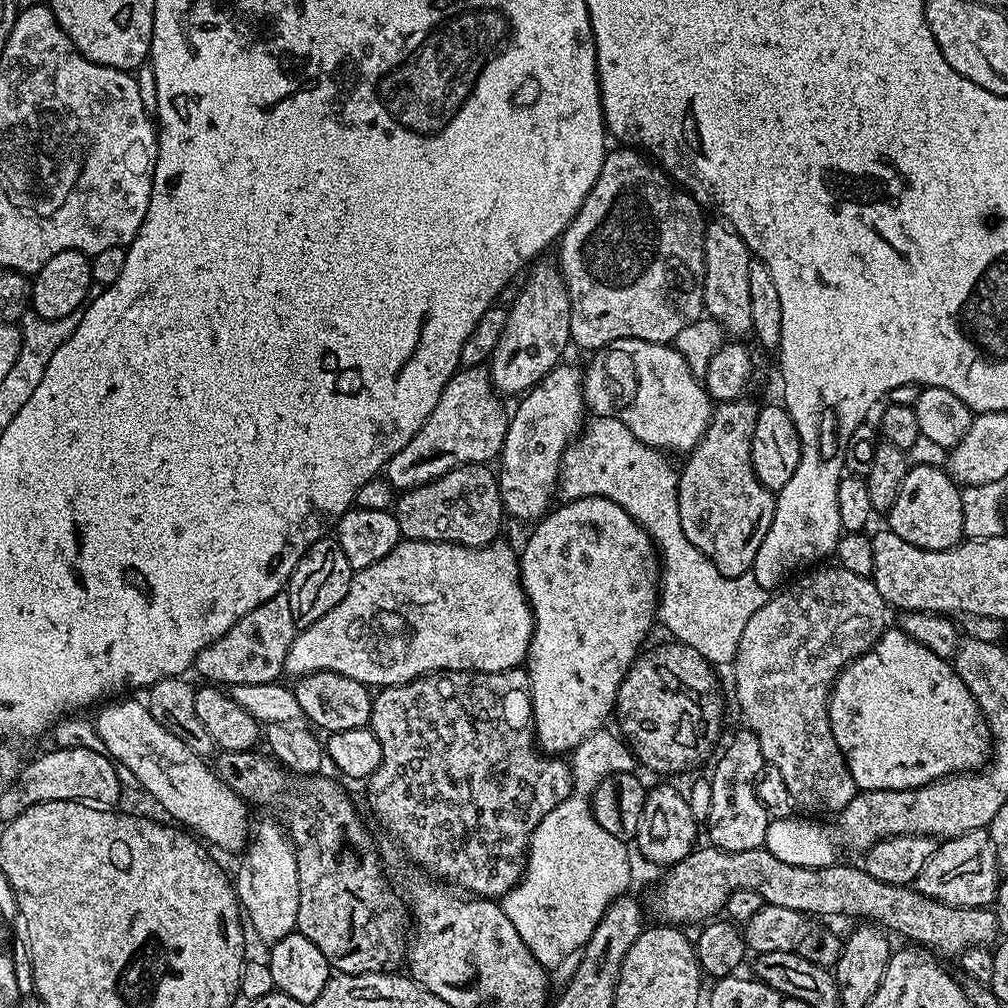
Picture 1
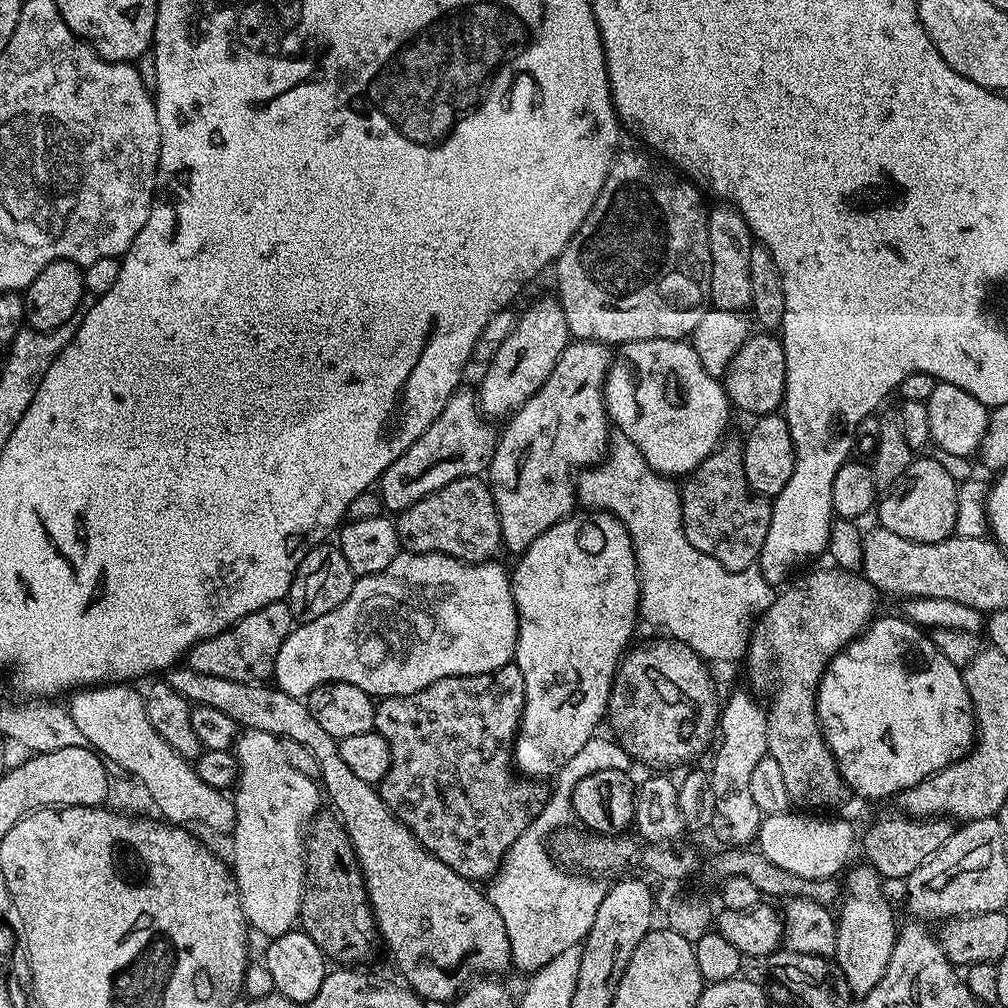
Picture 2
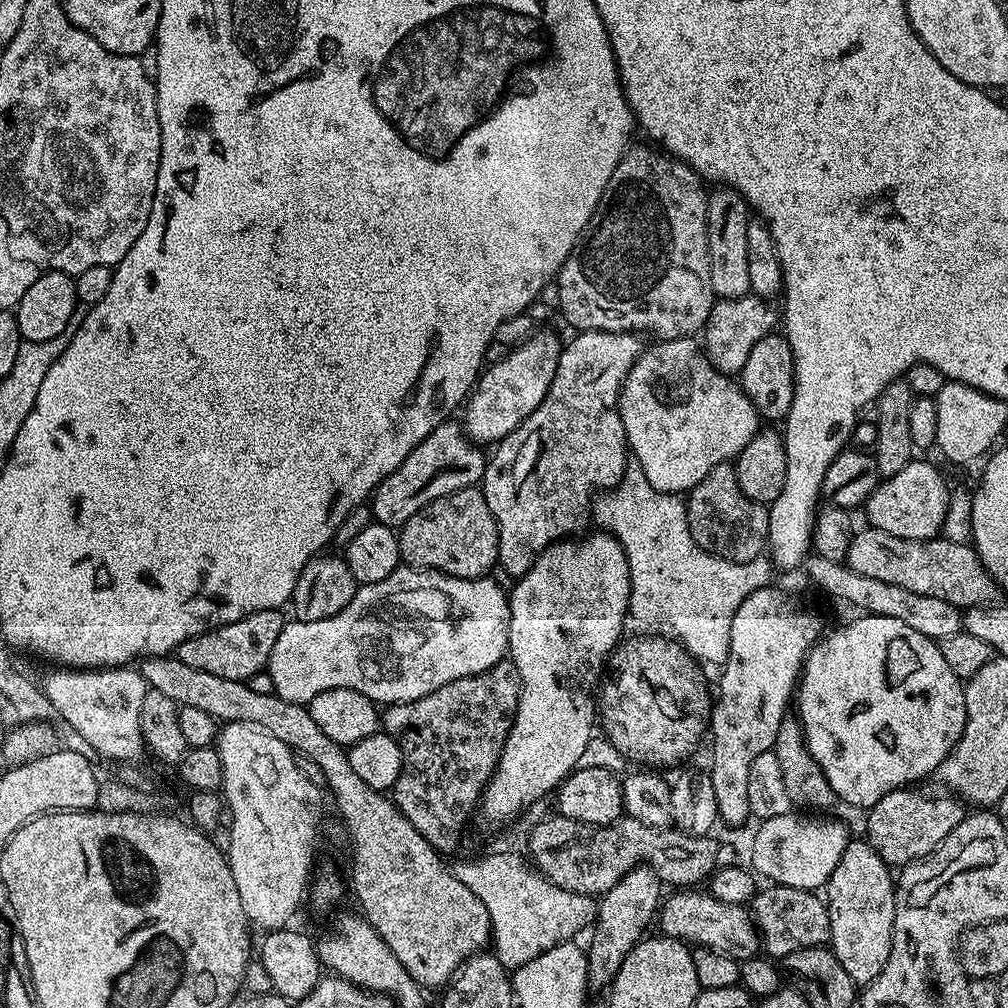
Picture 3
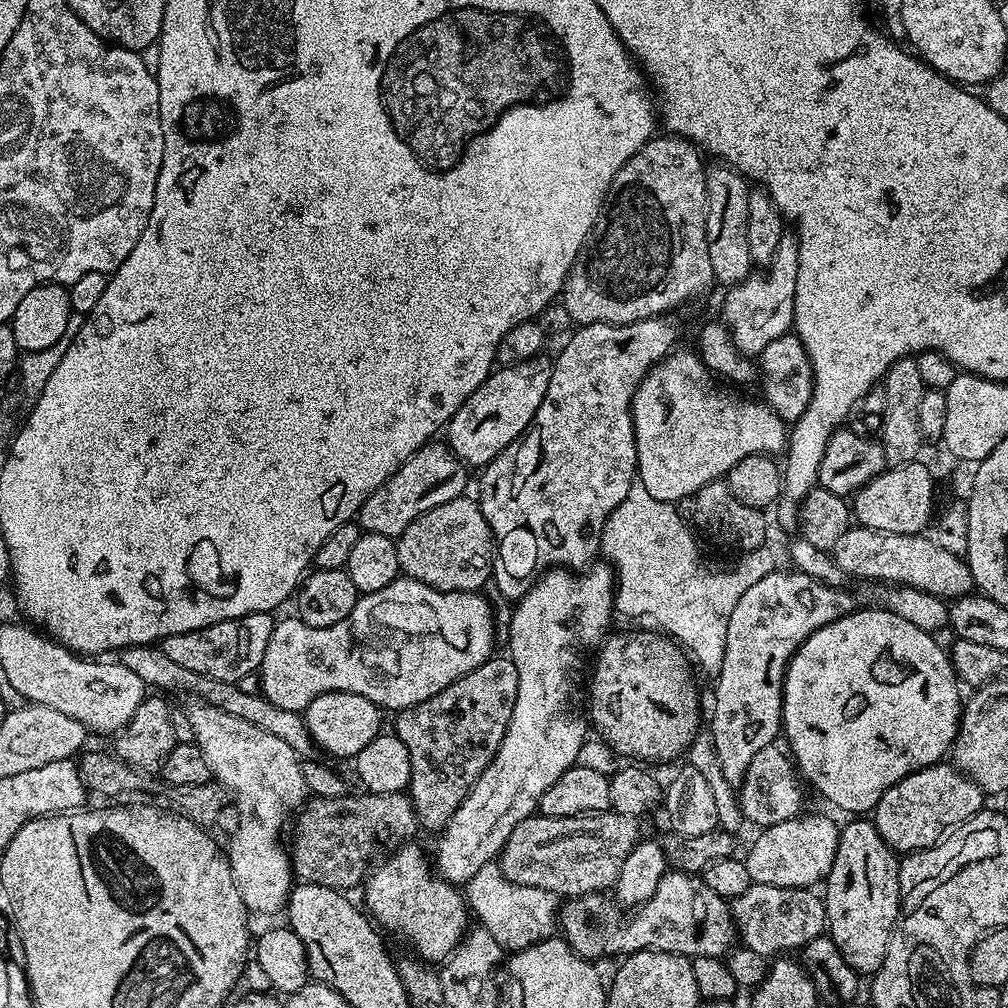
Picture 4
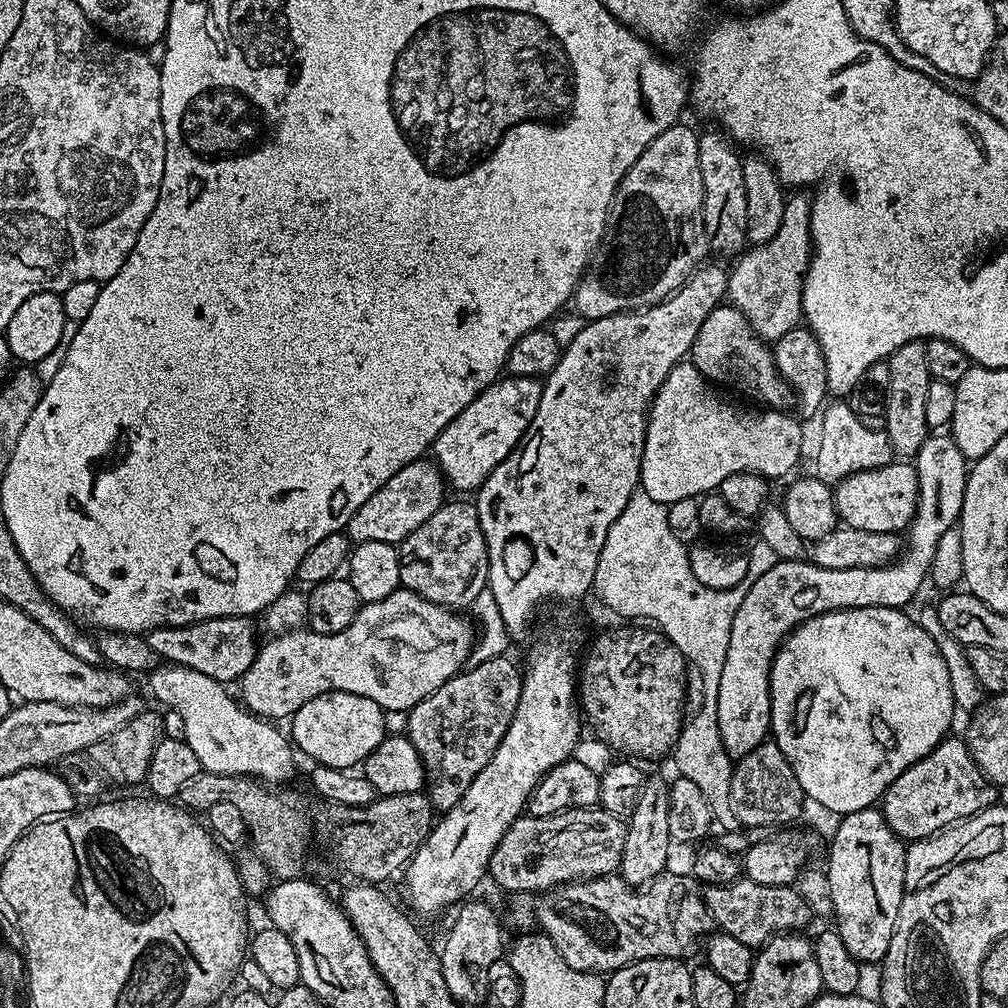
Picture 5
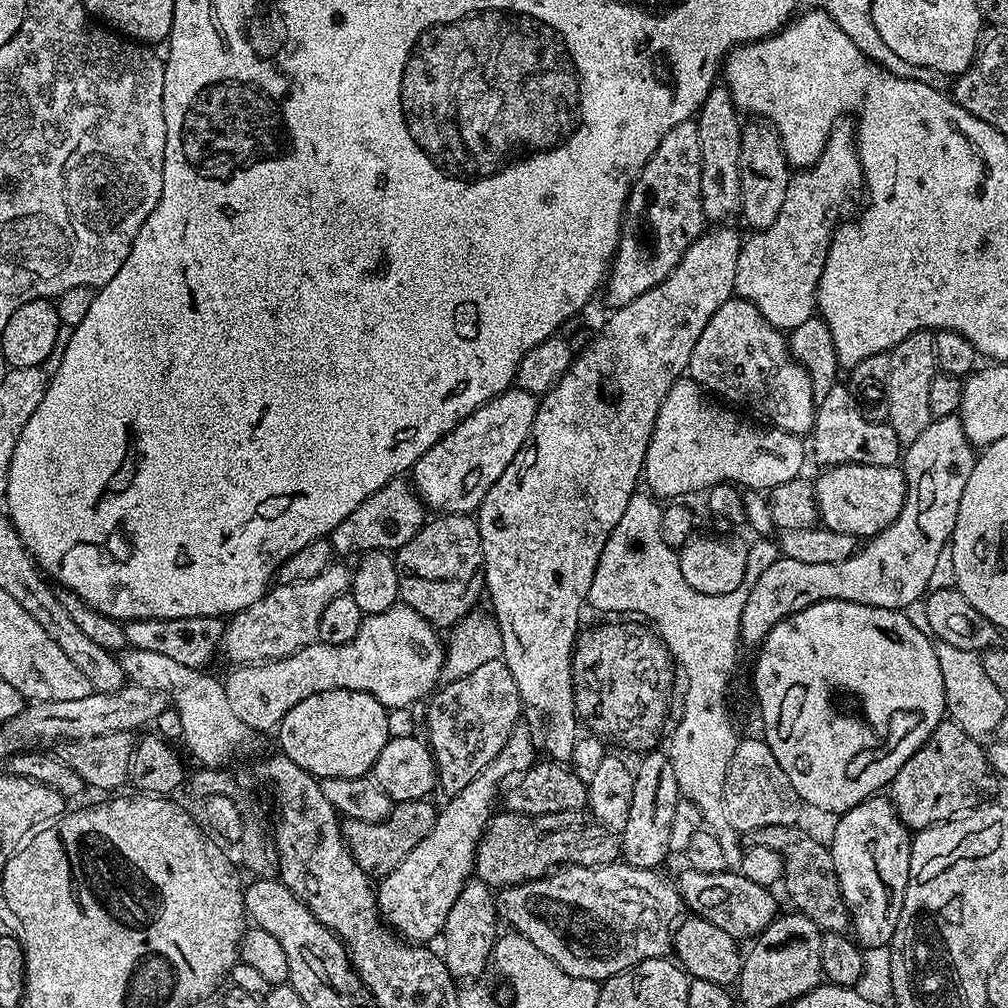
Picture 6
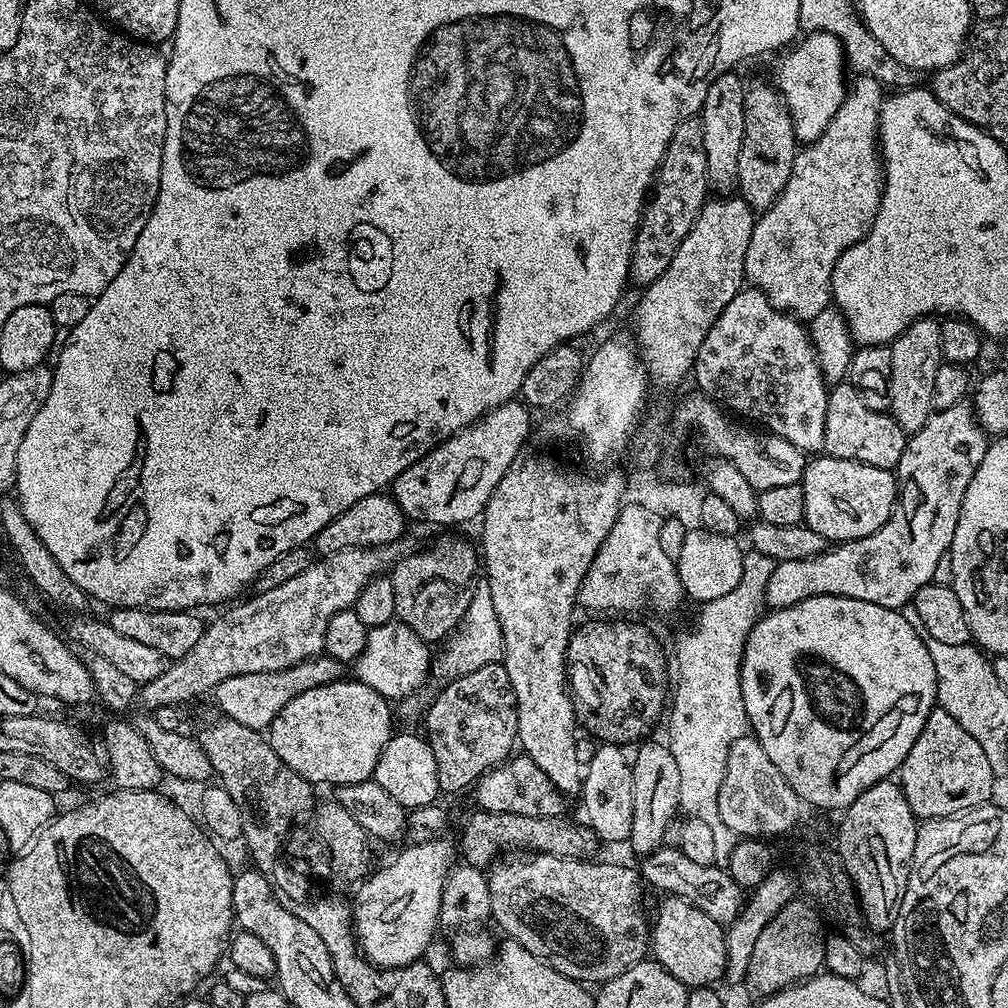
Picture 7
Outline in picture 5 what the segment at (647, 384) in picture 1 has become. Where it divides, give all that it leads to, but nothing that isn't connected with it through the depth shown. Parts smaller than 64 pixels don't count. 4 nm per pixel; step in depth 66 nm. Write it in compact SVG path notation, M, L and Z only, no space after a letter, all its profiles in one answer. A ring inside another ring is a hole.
M681 362L670 370L649 404L640 488L654 502L673 506L691 496L715 493L730 474L759 472L773 478L795 470L804 452L804 428L795 415L764 410L759 416L748 408L728 405L715 391L719 392L691 362Z

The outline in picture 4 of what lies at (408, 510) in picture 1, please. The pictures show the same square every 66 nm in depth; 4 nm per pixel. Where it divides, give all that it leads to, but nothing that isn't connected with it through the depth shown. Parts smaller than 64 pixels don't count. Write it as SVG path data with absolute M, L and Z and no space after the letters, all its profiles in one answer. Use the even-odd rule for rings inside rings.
M465 494L450 502L442 502L442 506L434 506L434 510L426 510L400 536L395 537L398 550L398 562L401 573L409 580L421 580L436 588L439 592L480 592L483 584L494 576L494 541L492 531L482 514L479 503Z

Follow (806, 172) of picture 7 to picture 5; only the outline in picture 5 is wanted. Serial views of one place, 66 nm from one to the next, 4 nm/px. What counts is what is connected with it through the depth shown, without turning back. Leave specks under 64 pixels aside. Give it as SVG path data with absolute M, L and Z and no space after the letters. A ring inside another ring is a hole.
M792 194L784 201L782 226L778 226L778 234L770 238L770 242L749 247L731 265L728 274L727 299L732 307L738 309L750 322L752 331L765 342L775 342L786 334L786 330L794 330L802 320L802 286L806 278L808 264L812 260L812 235L810 234L810 214L812 201L807 195Z

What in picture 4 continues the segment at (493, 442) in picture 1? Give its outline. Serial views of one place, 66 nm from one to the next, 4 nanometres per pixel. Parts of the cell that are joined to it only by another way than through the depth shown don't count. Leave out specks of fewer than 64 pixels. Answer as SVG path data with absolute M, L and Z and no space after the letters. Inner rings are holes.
M436 443L423 444L396 473L386 478L382 486L378 486L378 490L374 490L374 494L370 494L370 498L366 498L358 513L358 523L363 531L386 534L395 538L402 534L402 530L406 530L406 526L410 526L410 522L414 522L414 518L418 518L426 510L434 510L434 506L442 506L442 502L450 502L454 498L465 495L467 488L464 487L468 484L469 469L462 461L457 460L447 443Z

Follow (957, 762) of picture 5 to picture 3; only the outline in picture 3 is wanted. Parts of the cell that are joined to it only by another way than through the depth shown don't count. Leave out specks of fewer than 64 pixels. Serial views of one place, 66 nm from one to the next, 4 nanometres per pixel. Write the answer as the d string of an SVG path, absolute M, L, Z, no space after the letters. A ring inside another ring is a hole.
M916 786L899 788L886 794L873 808L867 809L867 842L889 866L903 866L923 860L935 848L940 847L949 834L964 821L965 801L952 794L931 796L930 793L919 792L918 789Z

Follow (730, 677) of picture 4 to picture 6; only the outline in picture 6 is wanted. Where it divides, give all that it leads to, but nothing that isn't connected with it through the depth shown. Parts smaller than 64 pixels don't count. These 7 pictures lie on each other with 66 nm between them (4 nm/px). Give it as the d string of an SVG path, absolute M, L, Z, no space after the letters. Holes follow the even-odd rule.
M959 415L933 419L918 440L907 445L903 453L902 467L908 483L908 493L898 518L890 527L871 537L865 543L868 544L865 548L863 545L842 562L794 562L781 558L774 562L774 566L762 570L762 574L758 574L758 582L754 582L754 590L750 590L750 598L746 598L746 606L742 608L741 641L745 645L759 646L768 637L768 632L778 626L778 622L823 600L853 600L875 608L908 610L916 599L919 601L929 591L930 574L937 564L938 554L950 544L958 518L958 502L962 502L962 490L966 490L966 481L970 478L970 470L974 470L977 455L977 449L962 430Z

